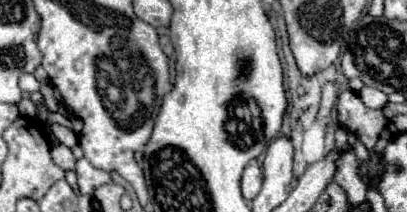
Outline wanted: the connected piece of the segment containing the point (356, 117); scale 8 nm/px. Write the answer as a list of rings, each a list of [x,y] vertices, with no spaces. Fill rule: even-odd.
[[[342,92],[338,98],[338,120],[340,126],[348,132],[356,132],[362,144],[370,150],[370,174],[378,172],[378,156],[372,152],[378,140],[378,134],[386,126],[386,116],[382,110],[370,110],[362,104],[362,100],[354,92]]]

